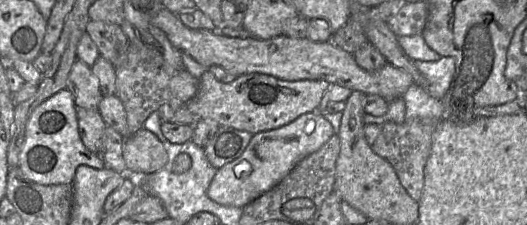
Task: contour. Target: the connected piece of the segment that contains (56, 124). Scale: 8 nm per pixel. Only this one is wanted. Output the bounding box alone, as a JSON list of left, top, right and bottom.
[18,89,105,185]

